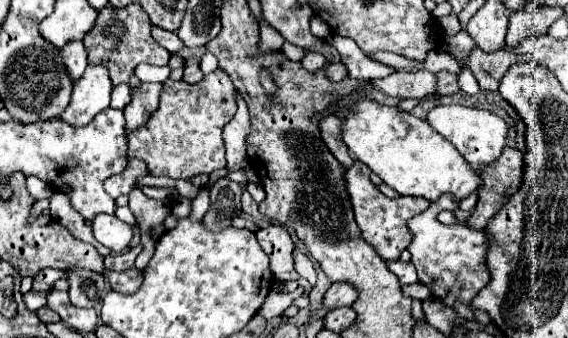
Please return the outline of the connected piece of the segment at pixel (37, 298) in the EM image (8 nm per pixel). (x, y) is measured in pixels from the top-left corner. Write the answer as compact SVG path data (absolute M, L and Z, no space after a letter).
M29 290L29 292L23 296L23 302L25 302L25 306L27 306L29 310L37 310L37 308L41 308L41 306L45 306L45 304L47 304L47 302L45 302L45 298L47 298L47 292L43 294L43 292Z

